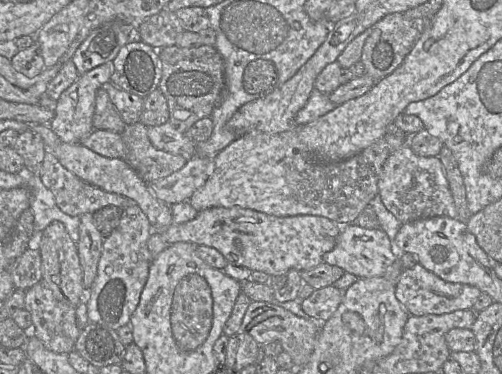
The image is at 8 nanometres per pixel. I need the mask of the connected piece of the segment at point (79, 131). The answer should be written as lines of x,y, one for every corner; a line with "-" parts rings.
110,61
79,75
54,103
55,115
49,123
49,127
63,142
80,143
85,136
94,130
92,118
95,111
96,91
110,82
113,69
113,61

